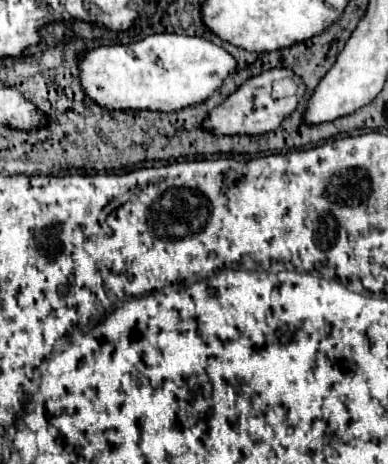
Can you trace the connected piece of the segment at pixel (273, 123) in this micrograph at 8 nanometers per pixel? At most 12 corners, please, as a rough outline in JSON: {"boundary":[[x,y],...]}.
{"boundary":[[288,68],[244,82],[210,112],[214,134],[276,130],[304,96]]}

